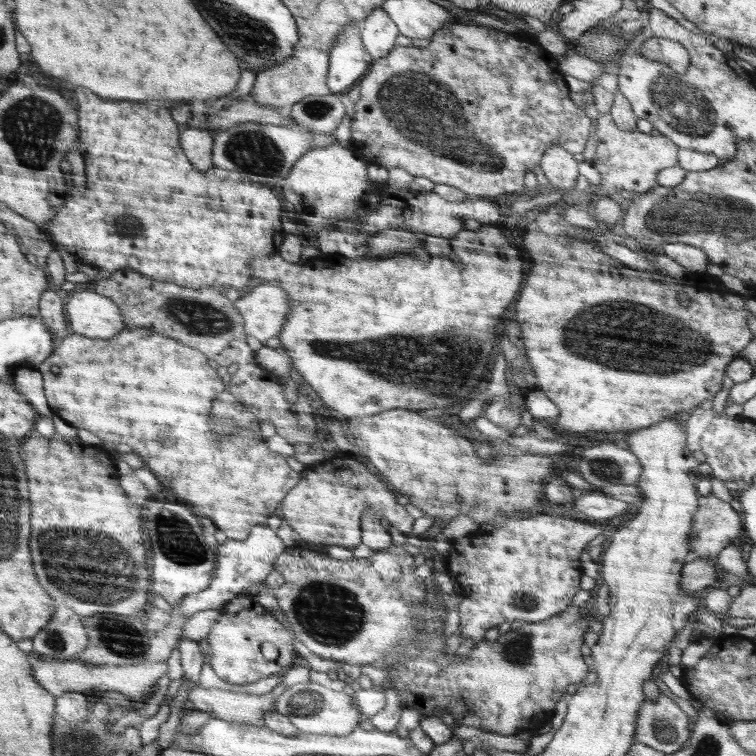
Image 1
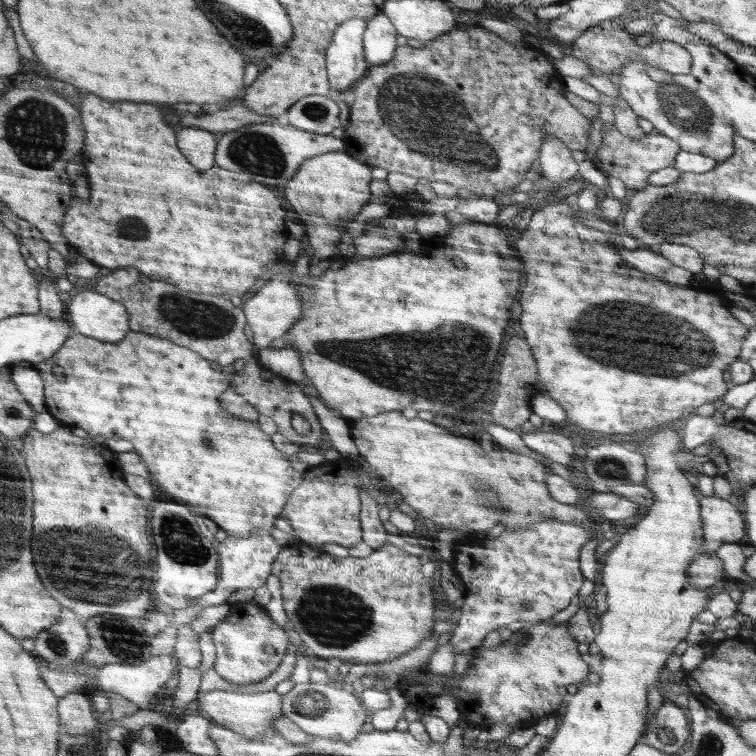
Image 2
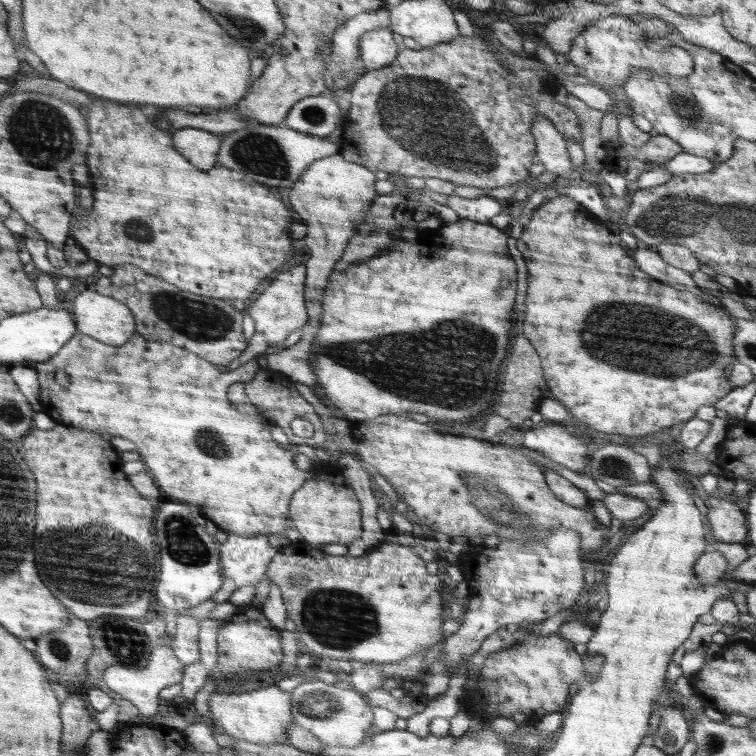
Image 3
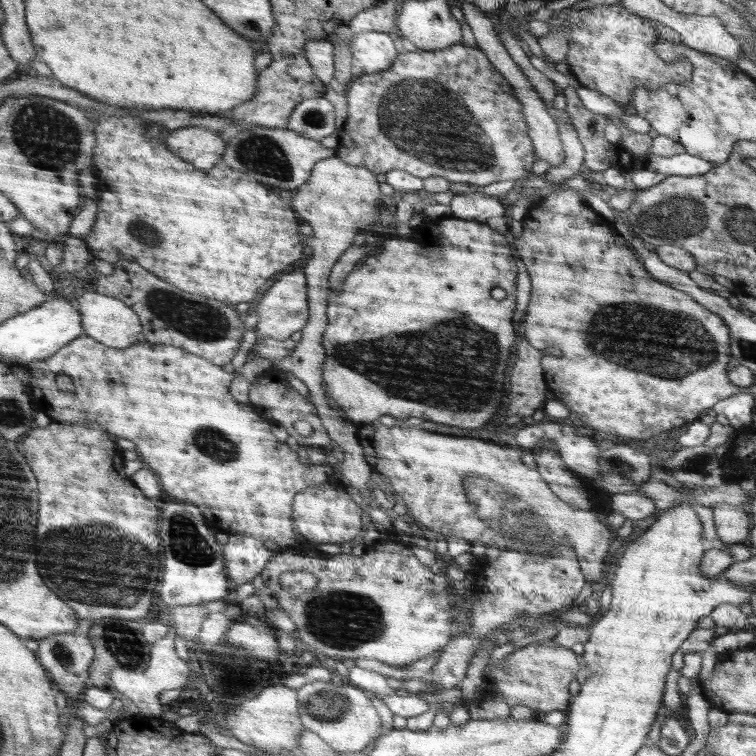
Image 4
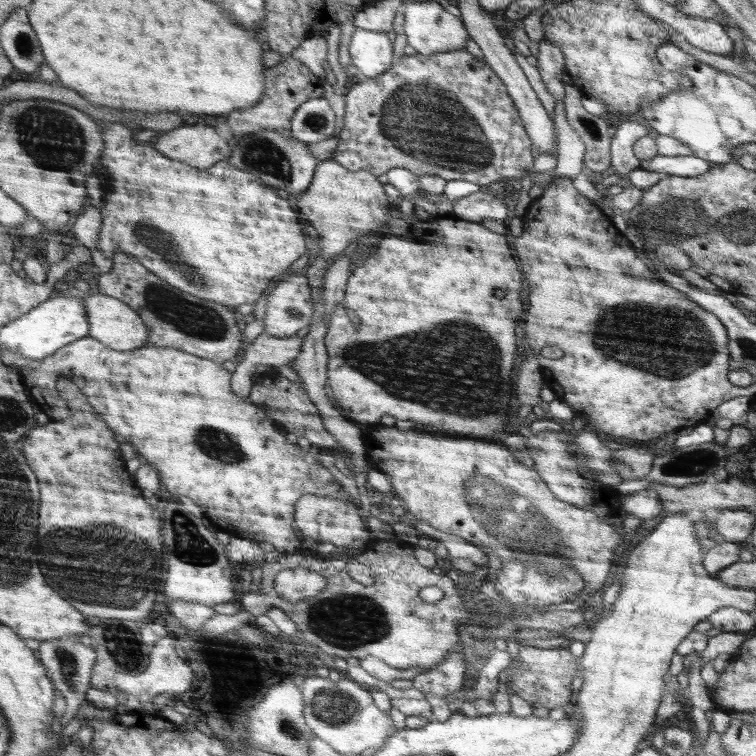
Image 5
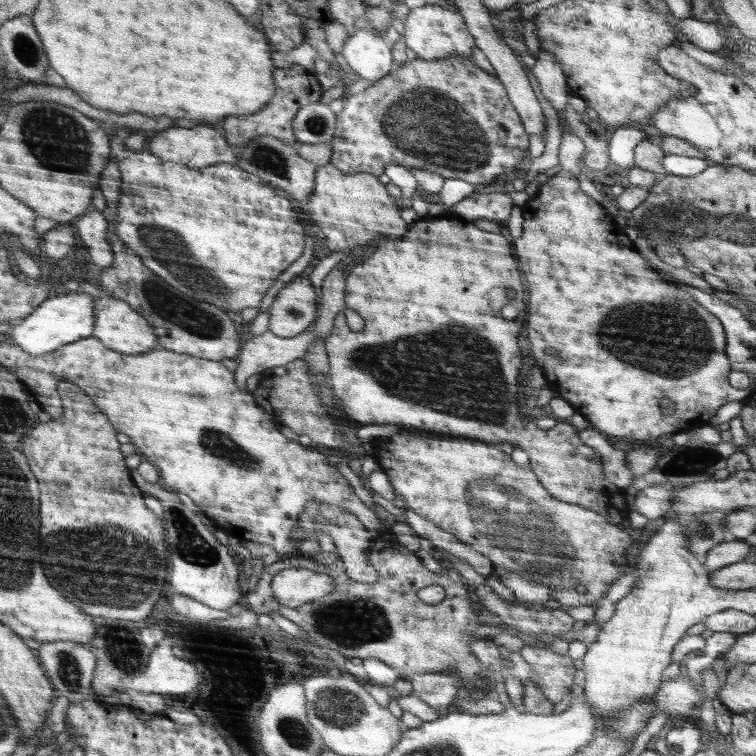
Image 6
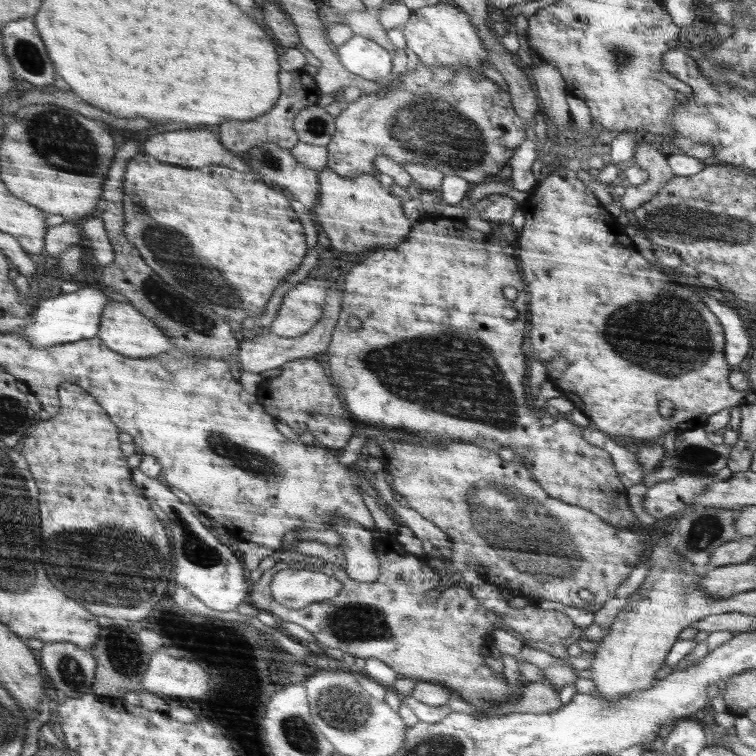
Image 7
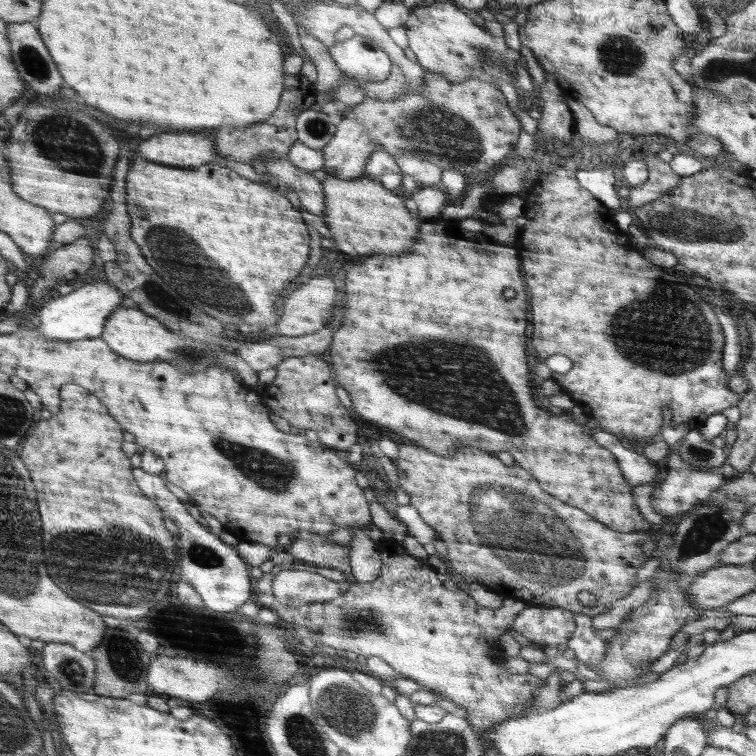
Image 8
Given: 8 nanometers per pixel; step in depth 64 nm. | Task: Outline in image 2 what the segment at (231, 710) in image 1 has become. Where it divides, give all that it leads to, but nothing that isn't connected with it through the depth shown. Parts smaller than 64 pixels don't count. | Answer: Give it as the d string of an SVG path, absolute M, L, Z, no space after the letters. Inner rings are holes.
M224 690L199 691L196 698L199 708L208 712L208 716L212 716L211 722L222 724L248 738L257 738L257 736L263 736L266 730L273 730L273 721L276 717L283 716L281 700L282 696L276 690L257 694L240 694Z

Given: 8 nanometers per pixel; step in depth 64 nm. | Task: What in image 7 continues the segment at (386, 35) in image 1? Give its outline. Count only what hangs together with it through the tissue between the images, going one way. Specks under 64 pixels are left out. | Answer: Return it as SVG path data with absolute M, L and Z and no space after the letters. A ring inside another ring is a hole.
M353 35L334 51L346 70L362 78L382 83L391 78L394 54L375 39Z

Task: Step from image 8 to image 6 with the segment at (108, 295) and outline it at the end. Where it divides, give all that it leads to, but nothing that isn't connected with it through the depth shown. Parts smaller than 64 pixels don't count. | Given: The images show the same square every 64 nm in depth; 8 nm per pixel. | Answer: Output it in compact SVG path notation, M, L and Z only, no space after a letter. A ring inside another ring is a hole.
M81 290L64 296L48 298L3 337L7 337L12 342L16 340L16 344L22 346L32 356L51 353L52 350L60 349L64 345L70 345L80 339L92 336L92 333L95 332L96 304L96 298Z

